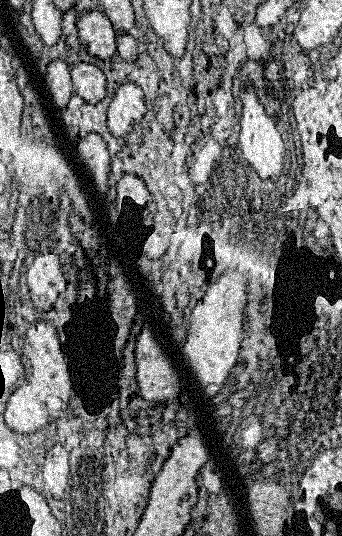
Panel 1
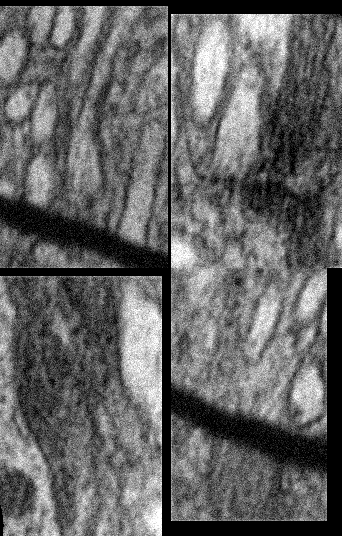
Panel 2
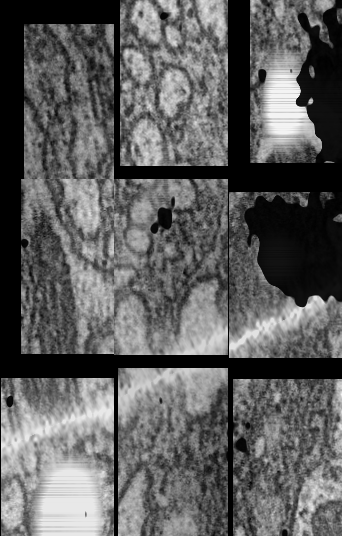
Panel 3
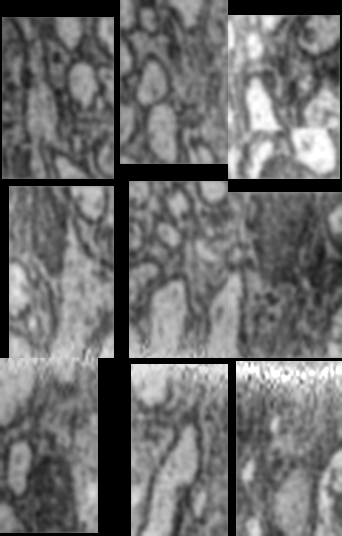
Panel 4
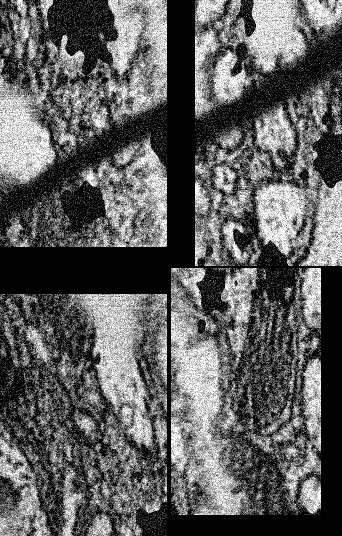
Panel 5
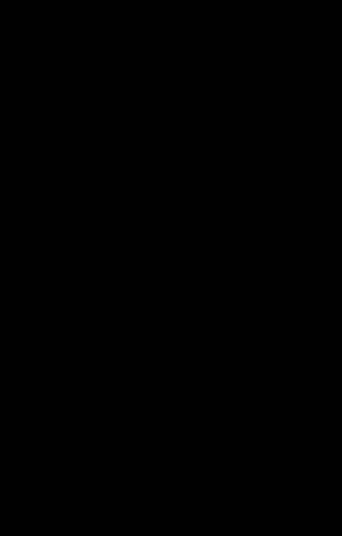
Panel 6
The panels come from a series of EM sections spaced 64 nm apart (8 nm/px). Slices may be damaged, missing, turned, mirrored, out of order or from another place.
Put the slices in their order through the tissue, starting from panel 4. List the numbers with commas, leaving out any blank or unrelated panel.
4, 1, 3, 2, 5

